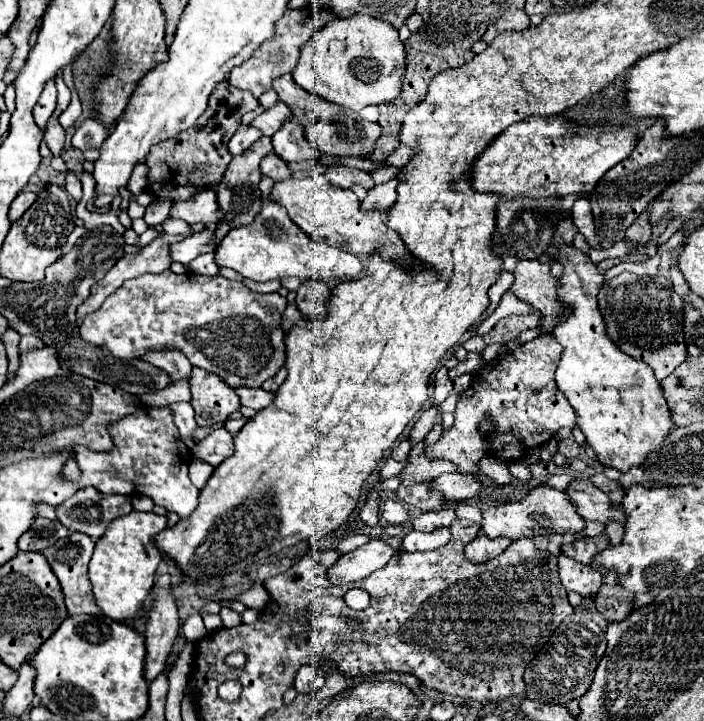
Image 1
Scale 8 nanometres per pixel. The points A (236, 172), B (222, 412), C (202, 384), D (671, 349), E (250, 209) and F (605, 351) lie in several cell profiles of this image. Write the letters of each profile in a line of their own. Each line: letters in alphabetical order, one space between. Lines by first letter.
A E
B C
D
F

